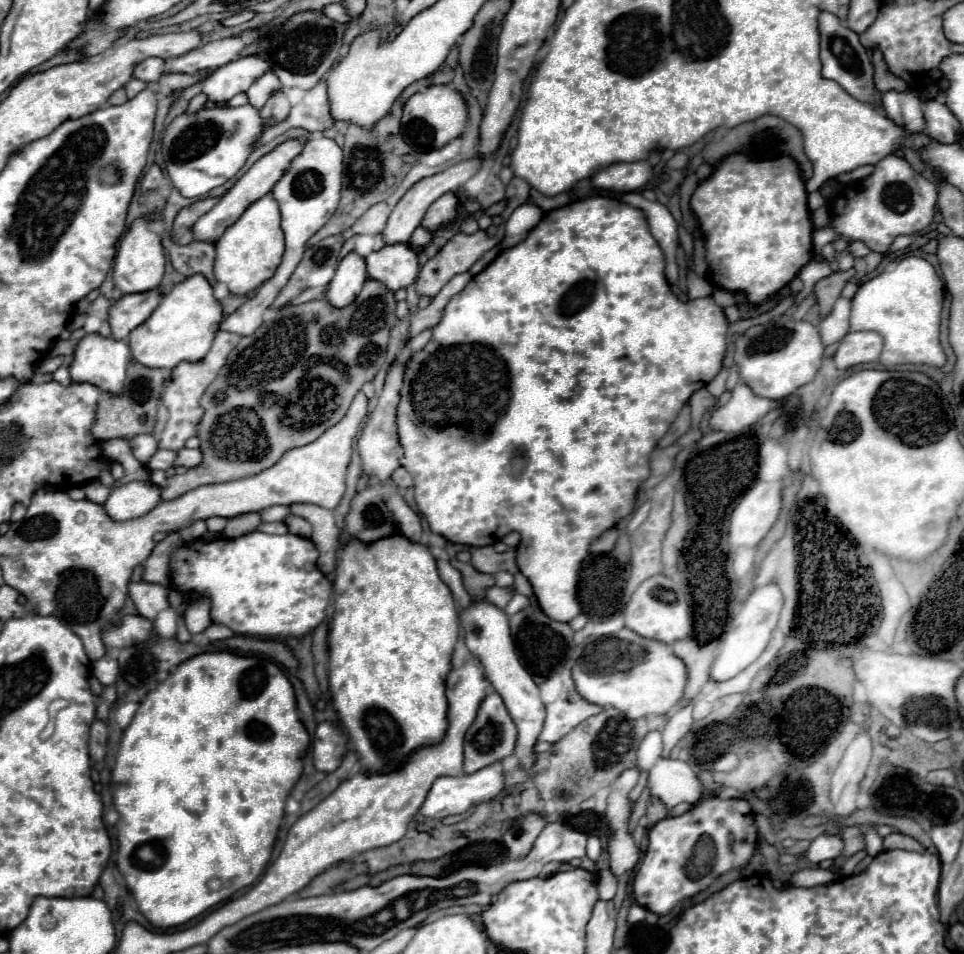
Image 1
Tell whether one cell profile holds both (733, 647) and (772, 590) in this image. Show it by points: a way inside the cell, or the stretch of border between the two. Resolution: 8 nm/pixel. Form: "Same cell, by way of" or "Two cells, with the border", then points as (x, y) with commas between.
Same cell, by way of (754, 620)

